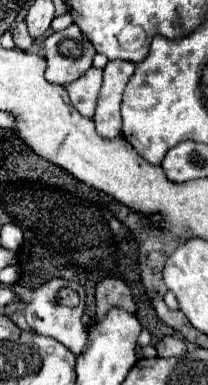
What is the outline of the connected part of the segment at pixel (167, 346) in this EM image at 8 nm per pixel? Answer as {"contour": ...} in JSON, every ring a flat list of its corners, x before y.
{"contour":[[164,337,158,345,156,345,156,351,160,357,180,357,186,353,186,345,182,339,178,337]]}

